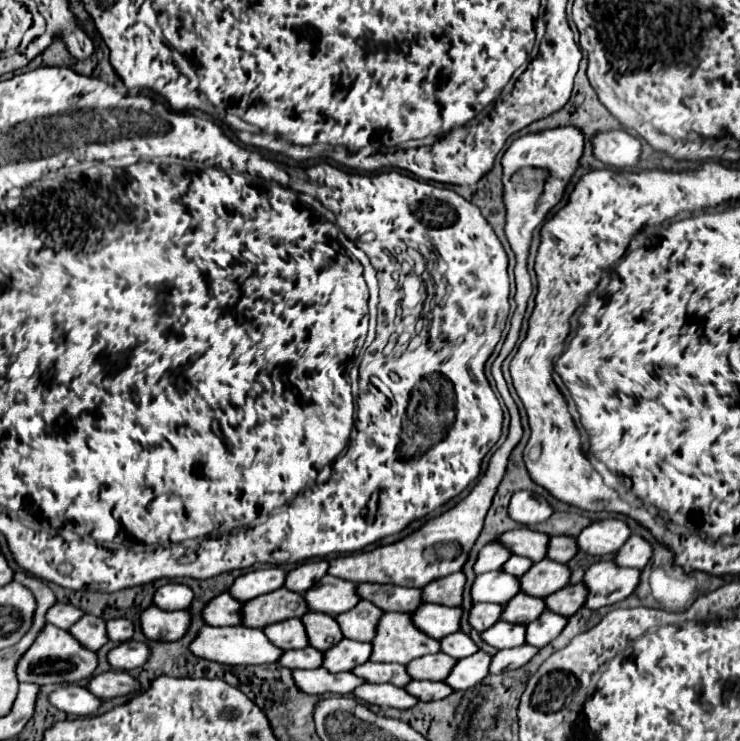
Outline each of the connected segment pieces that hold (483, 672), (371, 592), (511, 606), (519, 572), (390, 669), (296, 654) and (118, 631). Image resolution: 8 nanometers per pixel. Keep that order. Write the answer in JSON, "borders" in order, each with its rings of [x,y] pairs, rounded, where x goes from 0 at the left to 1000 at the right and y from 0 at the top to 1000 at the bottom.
{"borders":[[[[645,880],[618,893],[607,915],[601,918],[612,931],[634,931],[647,923],[655,912],[661,912],[664,885],[658,880]]],[[[485,788],[485,804],[501,810],[520,826],[561,826],[572,815],[572,799],[564,794],[539,794],[531,788]]],[[[701,799],[699,804],[693,804],[693,810],[685,812],[677,837],[693,842],[715,842],[718,837],[726,837],[736,823],[739,818],[734,815],[734,807],[723,807],[723,804],[712,804],[709,799]]],[[[691,750],[691,753],[680,761],[680,769],[688,772],[688,775],[693,775],[693,777],[707,777],[718,764],[720,764],[718,756],[712,756],[712,753],[707,753],[707,750]]],[[[499,891],[496,896],[477,901],[477,907],[496,920],[528,920],[534,926],[550,926],[558,918],[550,912],[550,901],[545,896],[512,896]]],[[[423,872],[407,874],[407,877],[388,877],[377,888],[377,896],[393,904],[418,904],[418,901],[431,901],[436,896],[436,880],[426,877]]],[[[155,834],[155,837],[147,837],[147,839],[145,839],[147,864],[153,864],[153,866],[158,866],[158,869],[177,864],[180,853],[182,853],[182,845],[180,845],[180,839],[172,837],[172,834]]]]}

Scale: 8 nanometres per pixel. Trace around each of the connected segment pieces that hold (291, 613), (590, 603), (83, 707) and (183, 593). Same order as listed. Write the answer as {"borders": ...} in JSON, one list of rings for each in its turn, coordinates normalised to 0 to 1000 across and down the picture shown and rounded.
{"borders":[[[[377,794],[374,799],[364,799],[361,804],[347,804],[328,815],[328,845],[336,848],[358,848],[377,837],[409,834],[418,826],[409,802],[393,799],[388,794]]],[[[812,756],[791,772],[791,791],[796,804],[791,818],[799,823],[809,823],[815,818],[826,818],[831,812],[845,810],[864,788],[866,769],[861,767],[842,767],[828,756]]],[[[93,923],[88,928],[74,931],[66,939],[66,945],[69,950],[74,950],[74,955],[91,964],[101,964],[101,966],[123,966],[139,950],[139,945],[126,939],[126,934],[118,934],[118,928],[104,926],[104,923]]],[[[228,785],[209,799],[207,812],[220,823],[250,823],[261,812],[261,799],[253,794],[253,788]]]]}

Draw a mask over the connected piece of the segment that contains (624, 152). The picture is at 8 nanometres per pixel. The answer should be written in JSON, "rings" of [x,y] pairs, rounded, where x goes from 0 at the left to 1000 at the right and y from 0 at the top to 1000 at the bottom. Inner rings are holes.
{"rings":[[[826,175],[801,186],[801,208],[815,221],[831,227],[855,227],[864,221],[866,194],[845,175]]]}

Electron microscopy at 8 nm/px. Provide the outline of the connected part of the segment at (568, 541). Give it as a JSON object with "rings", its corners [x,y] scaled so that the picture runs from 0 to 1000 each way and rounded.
{"rings":[[[747,723],[742,729],[742,742],[739,742],[739,753],[753,756],[753,758],[769,758],[777,753],[777,748],[782,745],[782,737],[777,734],[780,726],[774,723]]]}

